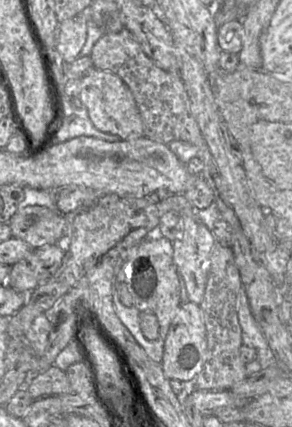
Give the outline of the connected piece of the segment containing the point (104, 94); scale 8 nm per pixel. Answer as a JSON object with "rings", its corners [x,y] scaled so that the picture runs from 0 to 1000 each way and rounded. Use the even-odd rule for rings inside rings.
{"rings":[[[325,157],[312,159],[277,185],[271,232],[336,304],[390,314],[411,326],[493,316],[490,286],[459,225],[435,199],[394,173]]]}

